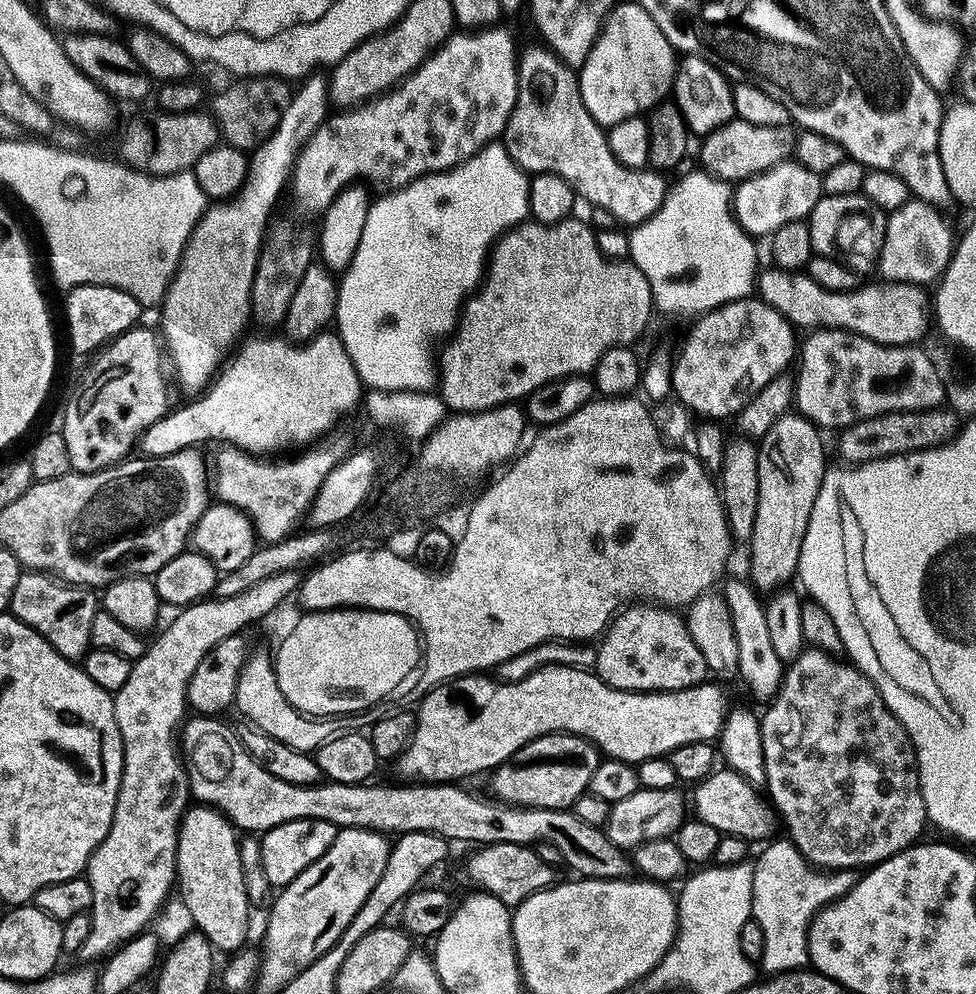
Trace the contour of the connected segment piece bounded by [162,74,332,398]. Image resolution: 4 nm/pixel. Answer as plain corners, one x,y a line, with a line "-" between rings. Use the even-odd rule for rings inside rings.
312,74
308,81
296,88
292,100
289,102
289,108
282,114
282,120
278,123
278,128
274,130
273,136
269,138
264,145
262,145
255,152
251,153
248,161
248,177
242,186
242,190
237,196
230,200
217,203
215,206
209,207
205,212
200,224
196,228
191,239
188,240
188,248
184,252
184,256
180,259
180,269
176,271
176,276
172,279
172,285
168,287
168,292
164,295
164,302
162,311
164,311
164,332
162,331
162,339
167,355
170,357
171,367
174,369
174,380
184,392
189,392
189,397
196,398
208,391
213,380
216,379
218,373
223,369
226,361
233,355
234,349
245,339
248,324
253,319
252,317
252,291
254,290
256,271
259,268
260,256
263,254
265,241
269,237
270,229
273,227
272,215
276,212
276,207
280,204
280,195
289,191
292,183
292,177
296,171
296,164
300,160
301,154
304,152
304,147
310,142
310,138
314,138
314,134
318,134
318,130
328,121
330,115
330,101
332,98
332,90
330,87
330,80
327,75

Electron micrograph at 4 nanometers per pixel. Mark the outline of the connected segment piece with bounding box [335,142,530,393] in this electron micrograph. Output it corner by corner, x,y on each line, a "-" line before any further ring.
497,142
484,148
474,158
464,164
452,168
449,172
439,172
433,176
422,178
400,192
384,194
373,203
370,218
366,222
366,234
362,234
362,246
358,246
358,254
348,271
343,273
339,281
340,301
336,311
335,323
340,324
338,335
346,346
354,366
358,370
361,381
369,389
382,392
429,392
438,384
438,345
447,341
456,331
460,323
460,313
470,294
475,293
486,276
486,269
493,248
505,232
520,227
530,216
530,176
516,164
514,158
507,152
503,143

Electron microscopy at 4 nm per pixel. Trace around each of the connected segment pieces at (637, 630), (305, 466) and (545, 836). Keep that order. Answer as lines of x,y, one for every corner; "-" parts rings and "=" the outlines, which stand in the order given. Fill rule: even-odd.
647,602
628,606
617,615
599,641
600,653
594,656
594,671
602,682
611,688
627,692
677,692
697,688
709,679
710,671
706,659
691,637
687,619
679,611
=
329,435
321,439
315,446
293,455
291,458
261,458
250,452
243,452
235,446
221,447
221,452
214,460
214,496
221,504
229,504
242,510
256,525
256,535
265,545
281,544
293,535
305,523
306,517
312,511
312,504
318,498
326,478
348,459
354,445
348,436
=
196,716
192,719
189,719
182,730
182,744
183,747
188,751
192,750
192,764
190,760
190,775
189,775
189,791
193,796
193,799
200,803
211,808
215,808
222,812
234,826
242,832
248,834
263,834
269,832
272,829
277,829
278,826
284,825
286,822
294,822
300,820
316,820
316,821
328,821
332,825
336,826
337,829
343,830
346,828
362,828
370,829
375,832
383,832
385,834
391,834
394,836
401,836
408,833
432,833
438,834
440,837
449,842
472,842
474,846
492,846
504,843
514,843
514,844
523,844
523,845
535,845
536,843
549,843
556,847
558,850
562,851
564,856
564,864
567,867
571,867
579,877
583,879
591,880
624,880
629,879
634,872
634,864
631,860
631,857
619,847
614,845
614,843
609,840
608,835
606,835
603,829
590,826
586,822
582,822
580,818
576,816
573,811
544,811
538,810
537,808
518,808
512,805
502,804
490,800
490,803
484,802
470,794
466,791
460,789
459,785
425,785
425,784
402,784
400,788
388,788
386,786
372,786
374,784
350,784
342,785
335,783
319,784
314,788
310,787
298,787
292,786
289,783
284,782
280,778
275,778
274,775
270,774
269,771
266,771
264,767
261,766
257,760
245,750
243,742
240,740
239,733
233,728
233,730
226,724
222,723
221,719
213,717
201,717

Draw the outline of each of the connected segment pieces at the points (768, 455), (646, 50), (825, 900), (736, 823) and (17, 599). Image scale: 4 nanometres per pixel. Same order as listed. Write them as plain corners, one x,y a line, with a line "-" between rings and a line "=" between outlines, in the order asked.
788,413
759,443
759,500
750,547
750,582
759,593
775,593
799,573
802,546
814,503
828,471
819,428
805,417
=
654,26
648,28
611,28
605,27
591,50
590,58
586,58
578,75
581,84
582,98
590,114
603,129
613,128
618,122
626,122
626,118
644,116
651,113
669,95
678,63
676,51
665,35
=
781,838
777,844
774,843
769,843
764,849
769,848
754,860
752,920
762,926
762,934
766,934
762,968
768,974
783,974
809,967
808,930
812,921
828,905
835,904
843,896
847,896
851,888
858,886
861,873
817,870
792,845
791,840
=
716,770
712,772
707,779
700,781
695,785
696,790
696,812
694,812
695,819
706,822
706,826
714,826
714,830
718,830
725,837
736,836
739,839
744,839
749,843
756,844
756,842
765,843
769,841
770,837
777,824
778,816
775,809
764,799
760,798
761,793
755,788
751,782
739,775
739,773
731,770
=
25,571
18,586
14,586
14,598
11,615
21,620
30,630
34,630
62,658
73,662
83,661
92,651
90,633
94,627
94,618
102,611
101,601
91,588
82,588
79,584
65,584
63,580
46,572

